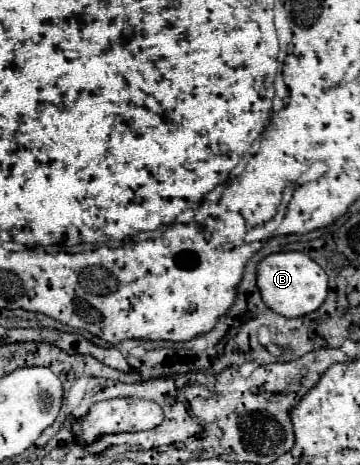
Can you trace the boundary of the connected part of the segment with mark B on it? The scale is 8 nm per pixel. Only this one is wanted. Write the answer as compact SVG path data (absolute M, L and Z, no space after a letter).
M273 253L257 267L257 285L269 309L283 317L303 317L317 311L327 297L327 273L305 253Z

